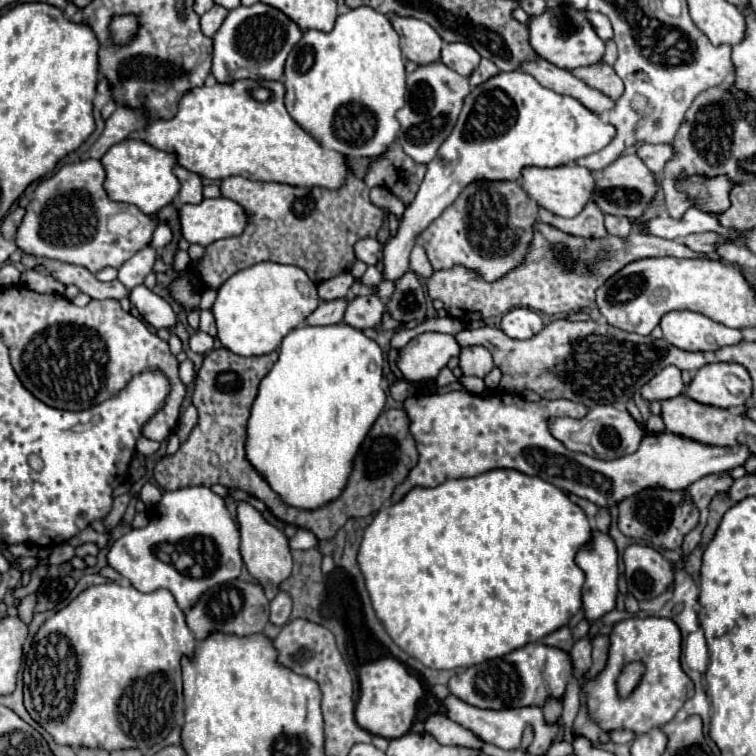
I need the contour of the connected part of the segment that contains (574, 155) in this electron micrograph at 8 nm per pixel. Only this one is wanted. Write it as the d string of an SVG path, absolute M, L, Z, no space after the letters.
M499 73L491 81L477 85L467 95L455 129L441 145L437 157L427 165L427 175L415 201L405 209L399 233L385 243L383 279L397 281L409 271L409 253L417 237L459 197L463 185L479 179L519 179L521 169L527 165L565 165L603 149L613 137L615 127L605 123L601 115L589 111L575 97L545 89L527 73Z

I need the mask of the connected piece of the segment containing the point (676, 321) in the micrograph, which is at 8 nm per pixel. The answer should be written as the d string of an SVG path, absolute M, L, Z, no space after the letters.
M671 311L661 319L663 337L685 351L711 351L737 345L743 335L739 329L725 327L695 311Z

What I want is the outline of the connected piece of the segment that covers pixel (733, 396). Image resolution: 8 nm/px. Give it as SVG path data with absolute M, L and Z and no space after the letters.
M709 363L695 373L689 397L723 409L745 405L751 397L751 375L739 363Z

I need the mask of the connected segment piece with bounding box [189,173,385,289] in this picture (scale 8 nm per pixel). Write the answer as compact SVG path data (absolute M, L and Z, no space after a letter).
M349 173L343 187L339 187L335 191L323 189L323 187L307 189L307 187L293 187L293 185L285 185L285 183L251 181L245 177L227 177L221 183L223 183L221 195L243 205L247 209L251 221L239 237L229 237L229 239L217 241L215 245L207 247L209 253L201 259L199 265L195 265L195 267L189 265L189 271L201 273L203 287L211 287L211 289L219 289L233 273L237 273L245 267L253 267L255 263L261 263L261 261L297 265L303 271L307 271L307 275L315 283L331 279L331 277L343 273L345 269L349 269L349 259L351 259L351 265L355 263L355 253L353 253L355 241L359 241L363 237L375 237L383 223L383 215L385 215L383 209L375 207L369 201L369 187L363 183L363 179L355 177L353 173Z

